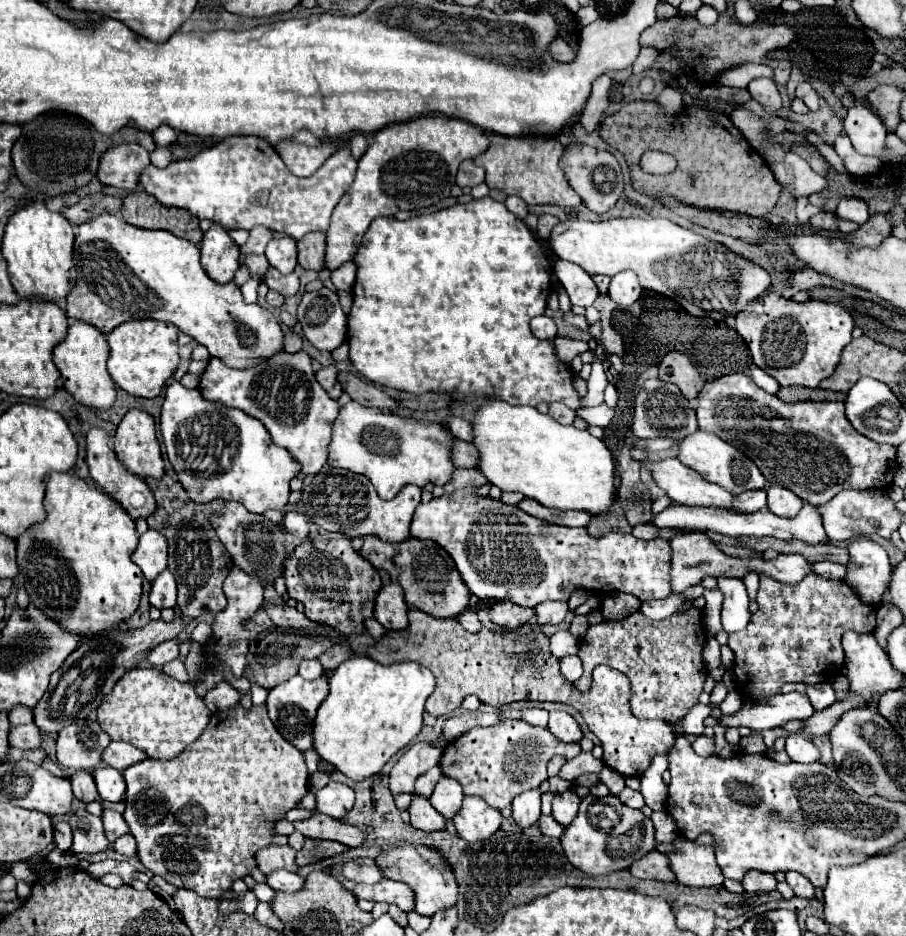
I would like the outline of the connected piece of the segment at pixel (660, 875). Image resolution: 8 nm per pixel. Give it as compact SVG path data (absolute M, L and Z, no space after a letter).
M652 850L646 856L638 858L630 866L630 872L636 878L644 878L644 880L674 880L674 874L668 868L666 856L658 850Z

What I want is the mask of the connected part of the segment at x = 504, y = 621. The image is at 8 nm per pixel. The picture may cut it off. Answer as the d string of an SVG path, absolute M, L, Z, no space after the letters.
M510 600L496 602L490 608L490 620L498 626L508 626L508 628L518 628L520 624L526 624L534 614L536 614L534 608L524 608Z

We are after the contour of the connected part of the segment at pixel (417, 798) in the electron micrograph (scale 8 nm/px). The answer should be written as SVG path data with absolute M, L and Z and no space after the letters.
M412 794L412 804L408 808L410 812L410 824L420 830L442 830L444 828L444 816L430 804L428 798L420 794Z

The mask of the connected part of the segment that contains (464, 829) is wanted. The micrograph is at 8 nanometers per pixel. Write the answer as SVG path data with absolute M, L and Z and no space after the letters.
M464 796L462 808L454 814L458 834L468 842L490 838L502 824L500 810L488 806L480 796Z

